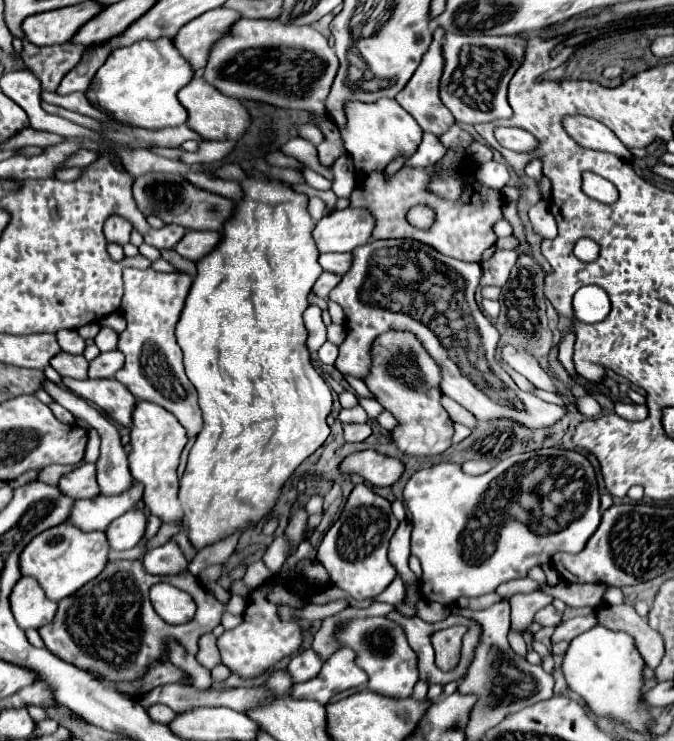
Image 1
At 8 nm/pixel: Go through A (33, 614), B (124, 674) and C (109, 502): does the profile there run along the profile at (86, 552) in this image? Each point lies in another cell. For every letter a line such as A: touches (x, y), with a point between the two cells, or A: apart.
A: touches (41, 587)
B: touches (83, 585)
C: touches (81, 529)

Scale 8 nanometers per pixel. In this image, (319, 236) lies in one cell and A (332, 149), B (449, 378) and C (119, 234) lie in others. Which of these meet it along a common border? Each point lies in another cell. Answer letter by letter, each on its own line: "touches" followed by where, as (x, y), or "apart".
A: apart
B: touches (361, 245)
C: apart

